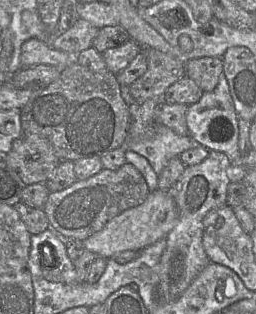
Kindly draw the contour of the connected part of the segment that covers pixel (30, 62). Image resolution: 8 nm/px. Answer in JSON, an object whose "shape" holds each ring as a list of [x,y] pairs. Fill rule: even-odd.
{"shape":[[[29,39],[21,47],[21,69],[37,65],[65,68],[73,62],[76,62],[76,56],[54,50],[51,46],[38,39]]]}

